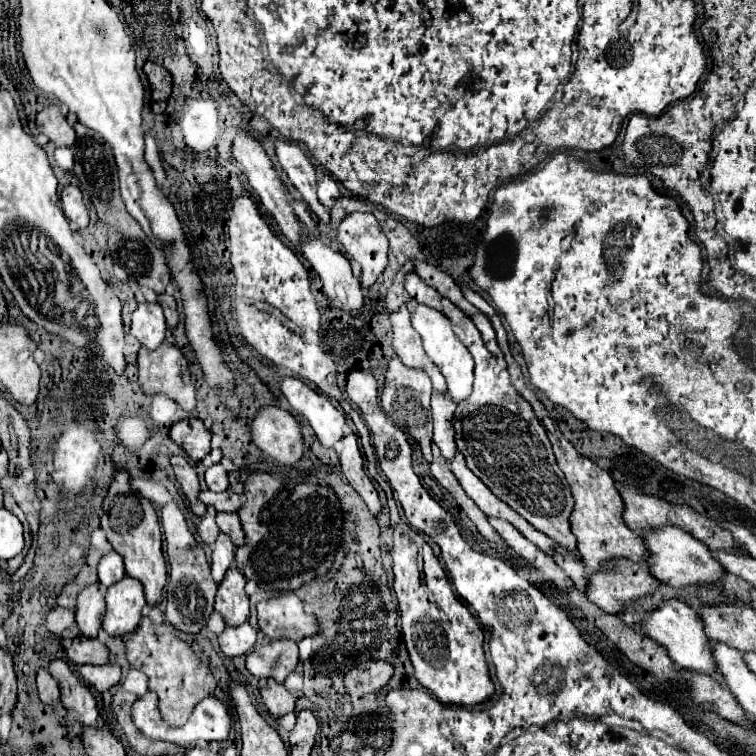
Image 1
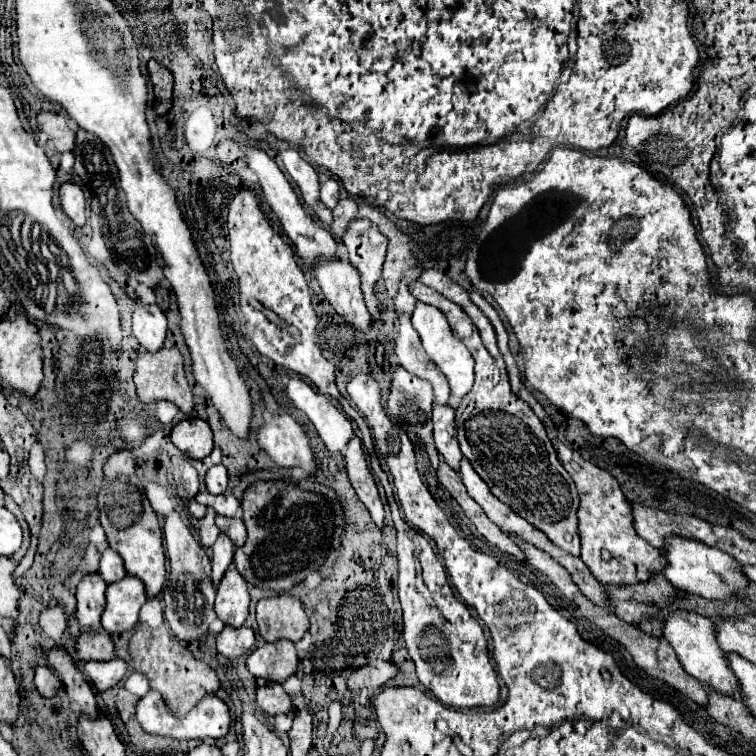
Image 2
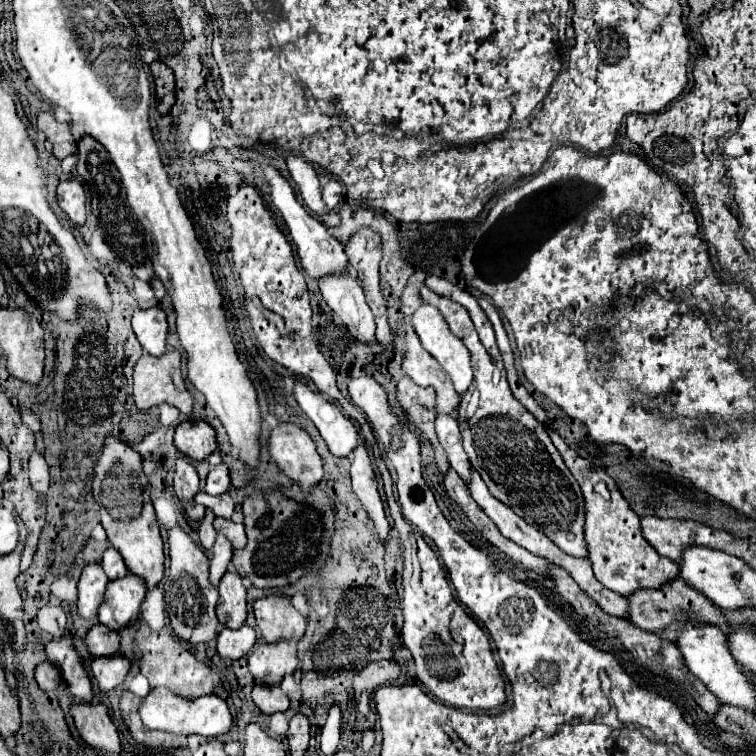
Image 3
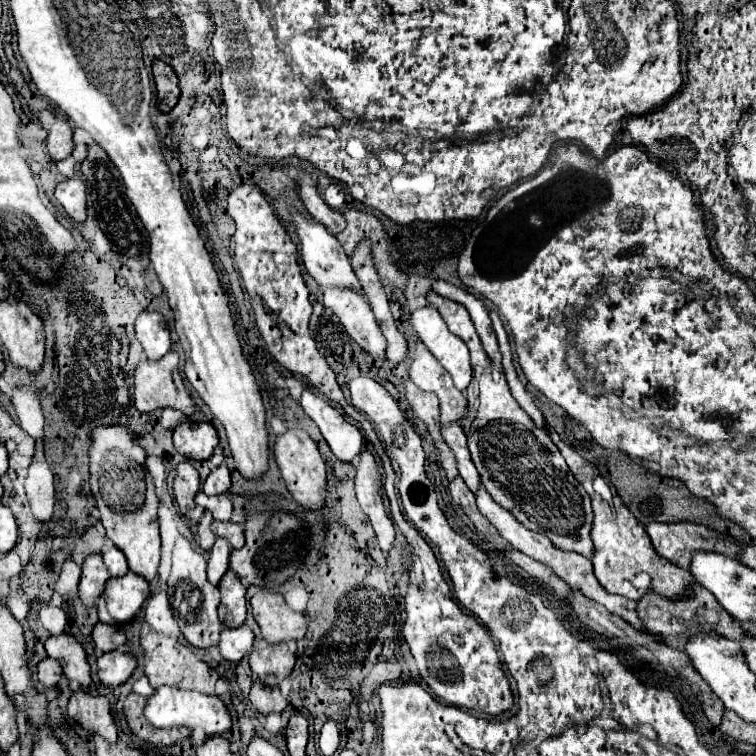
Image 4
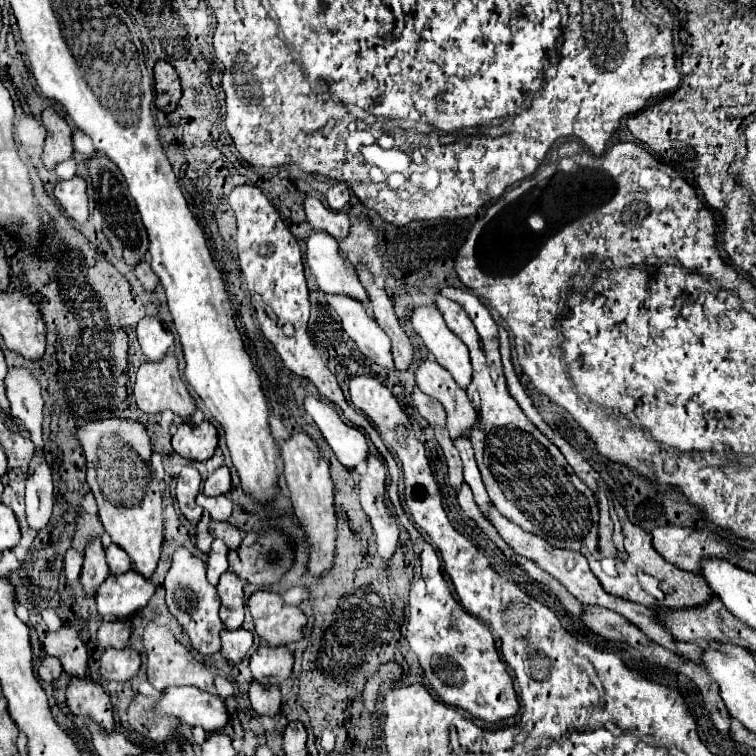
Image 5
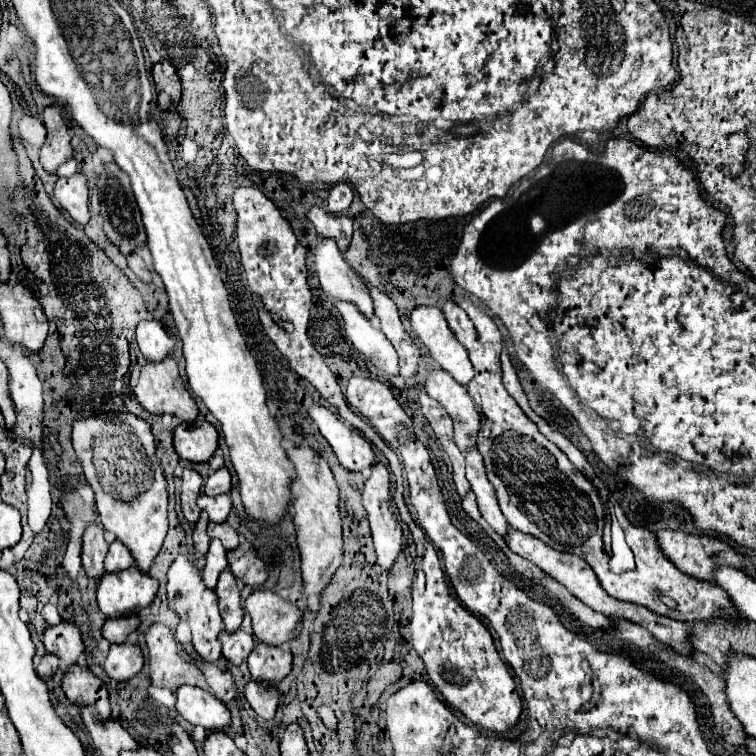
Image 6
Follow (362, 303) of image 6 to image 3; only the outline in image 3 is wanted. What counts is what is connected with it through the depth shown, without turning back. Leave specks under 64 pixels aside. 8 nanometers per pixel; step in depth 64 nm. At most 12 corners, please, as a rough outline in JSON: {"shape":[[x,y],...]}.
{"shape":[[270,166],[264,178],[302,268],[314,280],[350,272],[344,246]]}

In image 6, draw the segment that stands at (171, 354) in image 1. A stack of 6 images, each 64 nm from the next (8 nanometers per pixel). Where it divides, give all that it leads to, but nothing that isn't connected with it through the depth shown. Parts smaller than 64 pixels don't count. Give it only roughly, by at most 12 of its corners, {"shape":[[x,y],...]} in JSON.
{"shape":[[172,356],[146,364],[134,388],[152,414],[192,424],[198,406]]}

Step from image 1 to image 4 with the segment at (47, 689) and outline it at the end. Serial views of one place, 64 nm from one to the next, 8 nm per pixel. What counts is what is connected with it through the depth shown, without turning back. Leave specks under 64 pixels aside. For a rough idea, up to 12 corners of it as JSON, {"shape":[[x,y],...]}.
{"shape":[[46,658],[38,664],[38,680],[56,686],[62,678],[58,660]]}

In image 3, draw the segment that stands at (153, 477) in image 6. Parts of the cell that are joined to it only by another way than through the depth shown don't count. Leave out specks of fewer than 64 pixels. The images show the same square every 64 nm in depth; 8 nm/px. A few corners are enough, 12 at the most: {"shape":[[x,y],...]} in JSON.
{"shape":[[108,434],[94,498],[128,570],[156,586],[164,552],[142,456]]}

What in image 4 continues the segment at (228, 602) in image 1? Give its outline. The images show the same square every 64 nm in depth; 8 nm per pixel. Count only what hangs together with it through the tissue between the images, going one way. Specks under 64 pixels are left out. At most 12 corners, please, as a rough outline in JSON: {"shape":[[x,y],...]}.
{"shape":[[232,570],[218,588],[220,622],[240,628],[246,620],[246,586]]}

